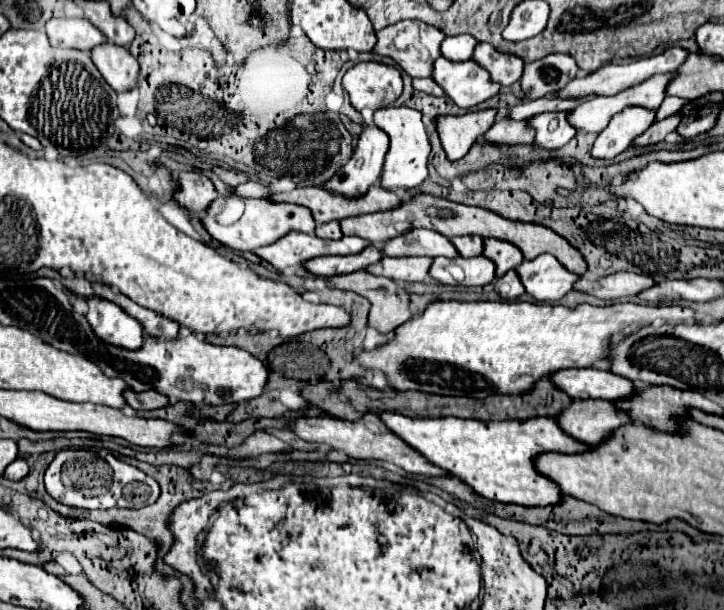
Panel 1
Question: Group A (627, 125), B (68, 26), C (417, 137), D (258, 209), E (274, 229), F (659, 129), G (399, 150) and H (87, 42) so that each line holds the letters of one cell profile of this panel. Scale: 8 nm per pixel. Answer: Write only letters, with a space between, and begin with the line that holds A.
A
B H
C G
D E
F

